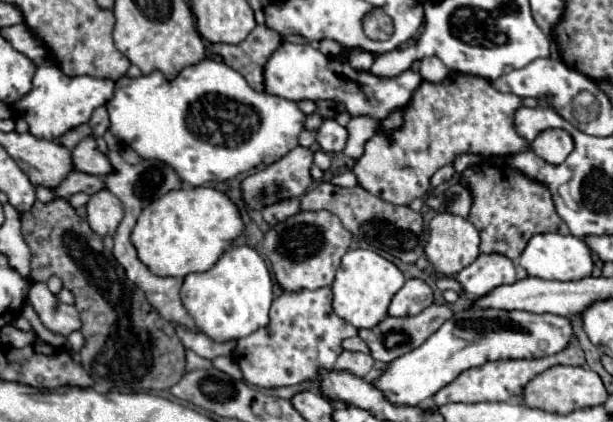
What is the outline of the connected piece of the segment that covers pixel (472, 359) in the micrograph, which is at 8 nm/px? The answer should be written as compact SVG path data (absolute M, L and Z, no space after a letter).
M473 307L455 313L423 345L391 361L383 375L373 383L395 405L421 405L467 369L499 359L531 359L553 355L559 353L569 343L569 339L571 323L567 317L551 313L537 315L529 311Z

